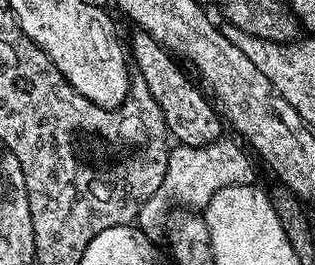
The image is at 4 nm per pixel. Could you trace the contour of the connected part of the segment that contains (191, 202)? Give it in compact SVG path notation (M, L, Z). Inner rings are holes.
M220 138L214 140L212 144L196 148L184 144L170 149L163 186L147 199L145 206L141 206L139 211L137 221L139 231L152 238L158 237L158 232L162 233L168 227L167 204L173 203L174 200L184 204L187 207L184 209L203 210L217 190L225 186L245 186L256 179L253 169L243 168L243 163L247 160L246 154L234 144L236 143L234 139L231 139L232 141L227 139Z

